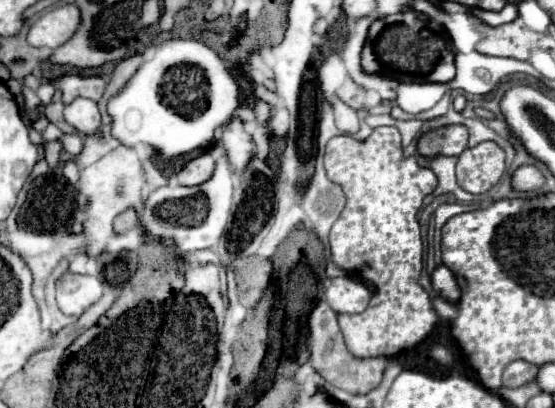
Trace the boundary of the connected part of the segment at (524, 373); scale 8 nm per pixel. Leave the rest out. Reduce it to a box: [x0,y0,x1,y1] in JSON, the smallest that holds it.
[503,361,539,387]

